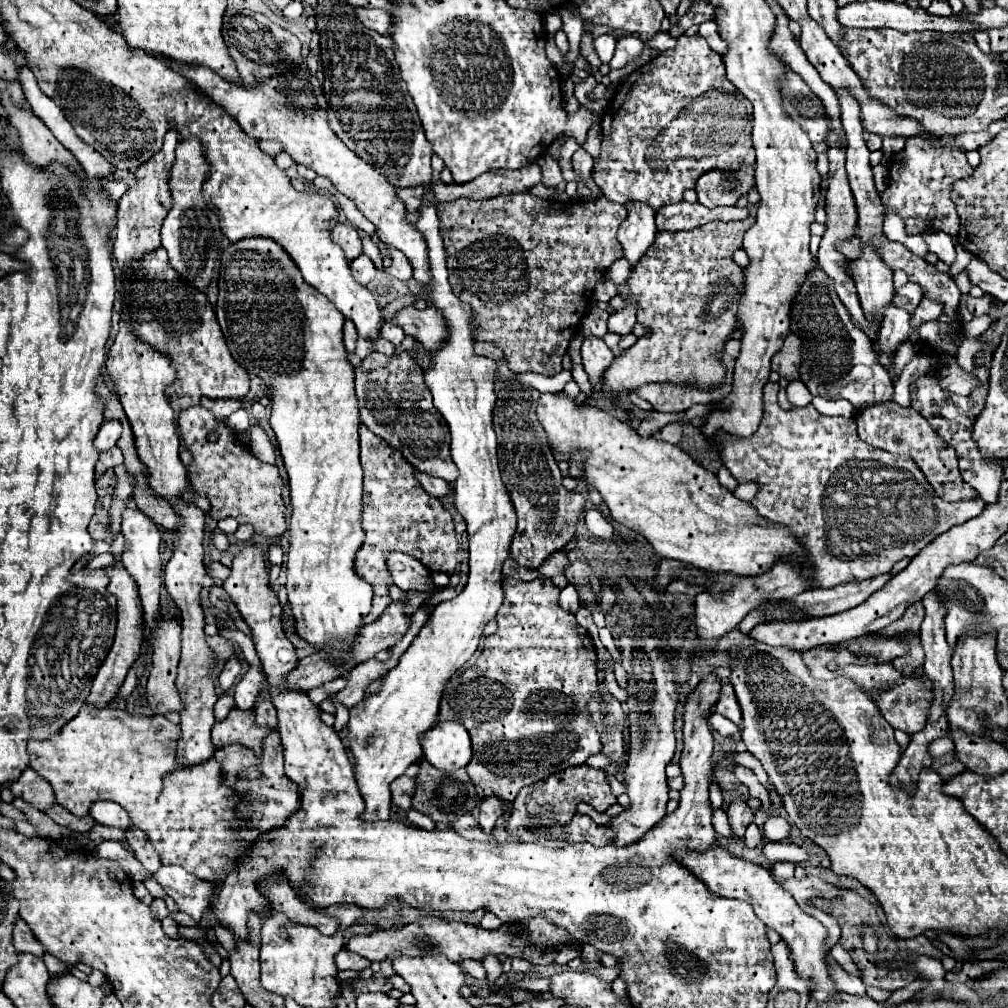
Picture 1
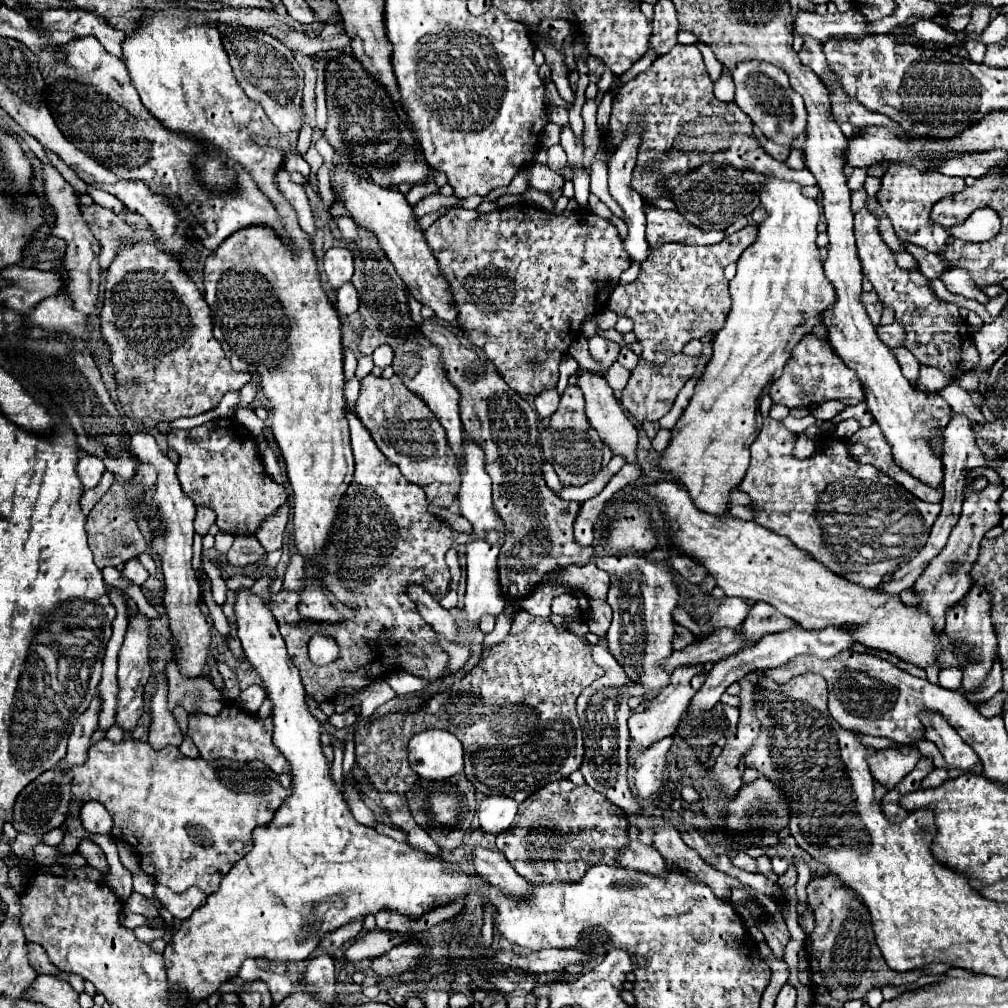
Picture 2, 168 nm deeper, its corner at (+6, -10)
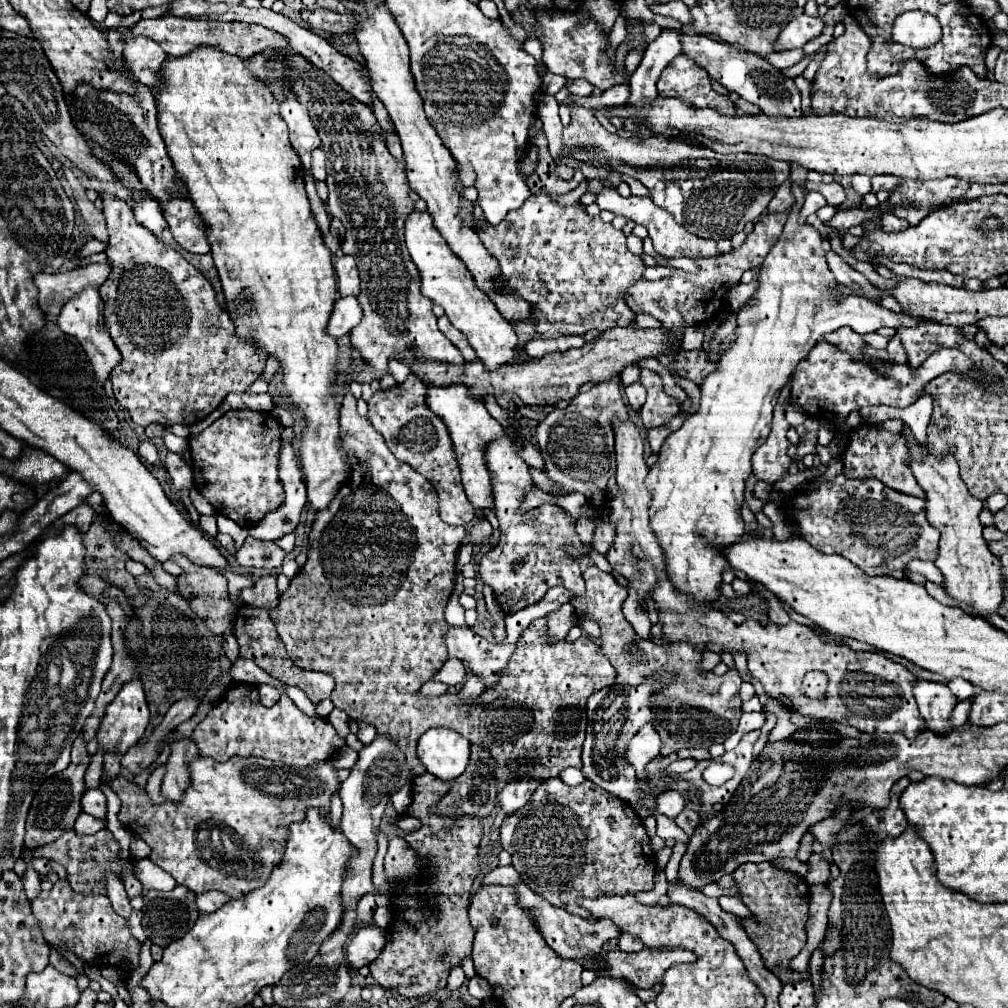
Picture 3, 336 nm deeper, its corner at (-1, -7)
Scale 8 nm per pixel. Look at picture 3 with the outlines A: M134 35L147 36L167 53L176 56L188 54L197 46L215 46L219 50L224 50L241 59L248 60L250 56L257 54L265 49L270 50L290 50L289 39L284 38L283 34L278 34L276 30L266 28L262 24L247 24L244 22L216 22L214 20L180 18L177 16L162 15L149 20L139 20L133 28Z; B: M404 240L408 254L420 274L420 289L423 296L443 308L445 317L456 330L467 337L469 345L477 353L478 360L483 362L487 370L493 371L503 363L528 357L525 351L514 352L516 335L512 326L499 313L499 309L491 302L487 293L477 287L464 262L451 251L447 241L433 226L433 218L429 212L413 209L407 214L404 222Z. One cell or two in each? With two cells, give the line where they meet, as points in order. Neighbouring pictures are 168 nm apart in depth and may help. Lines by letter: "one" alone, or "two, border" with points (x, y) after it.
A: one
B: one

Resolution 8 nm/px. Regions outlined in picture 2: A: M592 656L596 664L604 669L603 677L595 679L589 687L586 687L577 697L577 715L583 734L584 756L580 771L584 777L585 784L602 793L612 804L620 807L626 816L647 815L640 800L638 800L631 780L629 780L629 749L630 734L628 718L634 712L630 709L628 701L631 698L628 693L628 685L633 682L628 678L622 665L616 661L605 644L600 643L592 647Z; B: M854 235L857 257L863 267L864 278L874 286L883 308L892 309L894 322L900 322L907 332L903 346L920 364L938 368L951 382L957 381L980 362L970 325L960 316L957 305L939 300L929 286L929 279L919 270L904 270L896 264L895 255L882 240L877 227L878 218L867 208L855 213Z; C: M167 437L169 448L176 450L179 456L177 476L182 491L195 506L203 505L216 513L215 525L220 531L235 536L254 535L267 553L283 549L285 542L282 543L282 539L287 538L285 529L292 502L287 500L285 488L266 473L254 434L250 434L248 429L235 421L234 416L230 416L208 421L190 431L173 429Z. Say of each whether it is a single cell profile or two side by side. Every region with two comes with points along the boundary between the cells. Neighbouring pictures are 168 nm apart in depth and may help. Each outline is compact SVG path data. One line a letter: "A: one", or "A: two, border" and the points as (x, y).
A: one
B: one
C: two, border (286, 499), (259, 526), (254, 534)

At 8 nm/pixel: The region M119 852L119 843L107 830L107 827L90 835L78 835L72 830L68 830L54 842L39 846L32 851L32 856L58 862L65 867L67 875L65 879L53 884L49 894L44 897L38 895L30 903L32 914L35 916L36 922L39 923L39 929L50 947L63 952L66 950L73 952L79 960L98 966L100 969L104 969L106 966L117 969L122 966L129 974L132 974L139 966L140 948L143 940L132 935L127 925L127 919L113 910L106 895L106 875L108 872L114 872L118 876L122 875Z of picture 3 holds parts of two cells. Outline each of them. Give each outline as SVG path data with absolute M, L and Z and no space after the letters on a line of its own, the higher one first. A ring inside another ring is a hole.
M106 827L90 835L78 835L72 830L68 830L54 842L34 849L32 856L48 858L63 865L67 872L65 879L69 881L73 890L82 892L82 894L106 895L106 875L108 872L114 872L118 876L122 875L119 852L119 843Z
M61 879L53 884L49 894L44 897L38 895L30 903L32 914L35 916L36 922L39 923L39 929L50 947L63 952L66 950L73 952L79 960L98 966L100 969L104 969L106 966L117 969L122 966L129 974L132 974L138 968L143 940L132 935L127 925L127 919L113 910L107 895L82 894L82 892L73 890L68 880Z

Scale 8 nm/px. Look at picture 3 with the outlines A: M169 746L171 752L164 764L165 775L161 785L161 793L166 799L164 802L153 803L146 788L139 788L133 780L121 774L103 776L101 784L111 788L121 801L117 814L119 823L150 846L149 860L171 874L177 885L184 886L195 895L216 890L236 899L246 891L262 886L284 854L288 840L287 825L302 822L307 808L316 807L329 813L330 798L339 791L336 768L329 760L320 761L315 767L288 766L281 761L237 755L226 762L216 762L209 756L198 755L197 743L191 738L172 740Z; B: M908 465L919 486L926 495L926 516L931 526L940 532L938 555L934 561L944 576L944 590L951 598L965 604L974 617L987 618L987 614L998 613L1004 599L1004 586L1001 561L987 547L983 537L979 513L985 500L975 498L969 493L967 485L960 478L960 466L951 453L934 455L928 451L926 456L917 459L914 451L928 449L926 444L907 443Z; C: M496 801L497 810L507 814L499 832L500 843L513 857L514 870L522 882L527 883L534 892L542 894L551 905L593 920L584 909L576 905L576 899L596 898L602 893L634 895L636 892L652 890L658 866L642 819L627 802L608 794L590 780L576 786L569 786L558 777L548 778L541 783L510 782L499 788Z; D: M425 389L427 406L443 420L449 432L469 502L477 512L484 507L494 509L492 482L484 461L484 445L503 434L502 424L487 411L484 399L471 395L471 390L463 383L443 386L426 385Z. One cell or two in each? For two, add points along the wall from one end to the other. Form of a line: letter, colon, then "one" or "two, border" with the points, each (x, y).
A: two, border (198, 755), (187, 763), (189, 781), (182, 794), (175, 801), (166, 800)
B: one
C: two, border (539, 783), (522, 808), (507, 816)
D: one

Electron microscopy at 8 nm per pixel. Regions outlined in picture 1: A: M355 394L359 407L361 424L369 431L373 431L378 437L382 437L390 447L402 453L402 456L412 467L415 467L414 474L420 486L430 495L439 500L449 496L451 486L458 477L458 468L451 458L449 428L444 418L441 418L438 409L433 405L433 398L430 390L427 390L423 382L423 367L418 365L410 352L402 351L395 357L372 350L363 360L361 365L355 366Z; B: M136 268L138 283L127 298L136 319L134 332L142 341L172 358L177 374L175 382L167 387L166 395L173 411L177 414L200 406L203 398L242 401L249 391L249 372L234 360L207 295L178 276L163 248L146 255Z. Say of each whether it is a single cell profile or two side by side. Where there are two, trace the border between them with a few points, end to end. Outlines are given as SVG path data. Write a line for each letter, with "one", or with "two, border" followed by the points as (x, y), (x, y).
A: two, border (415, 469), (424, 470), (439, 476), (451, 485)
B: one

